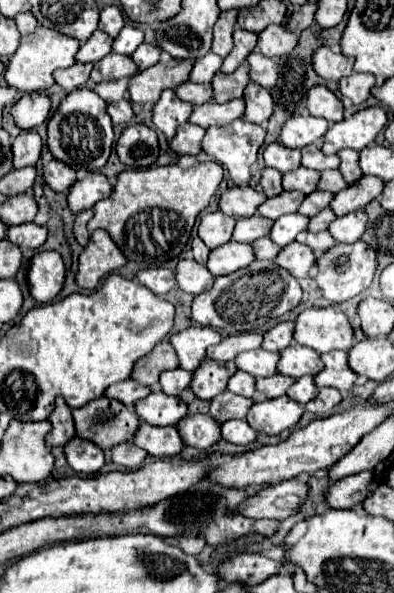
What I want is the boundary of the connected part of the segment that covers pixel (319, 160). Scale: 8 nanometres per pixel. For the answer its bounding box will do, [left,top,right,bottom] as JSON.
[301,145,339,171]

